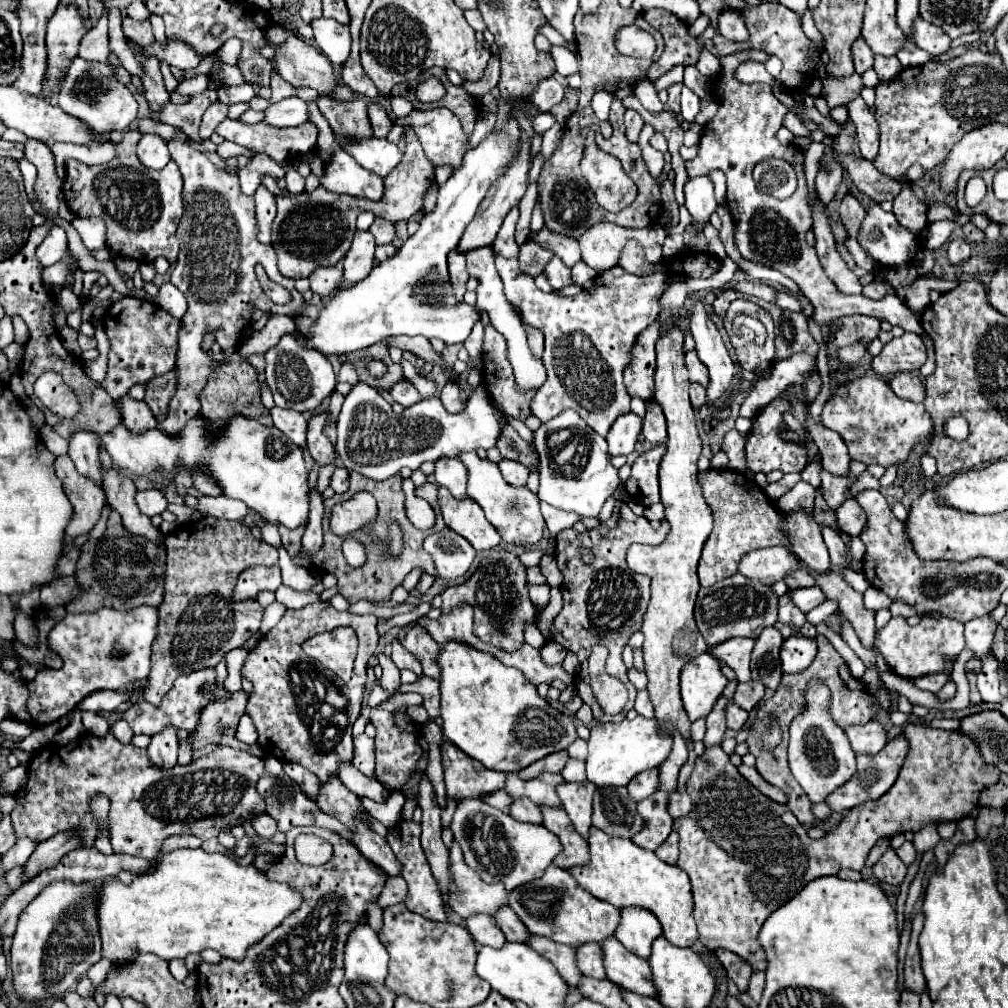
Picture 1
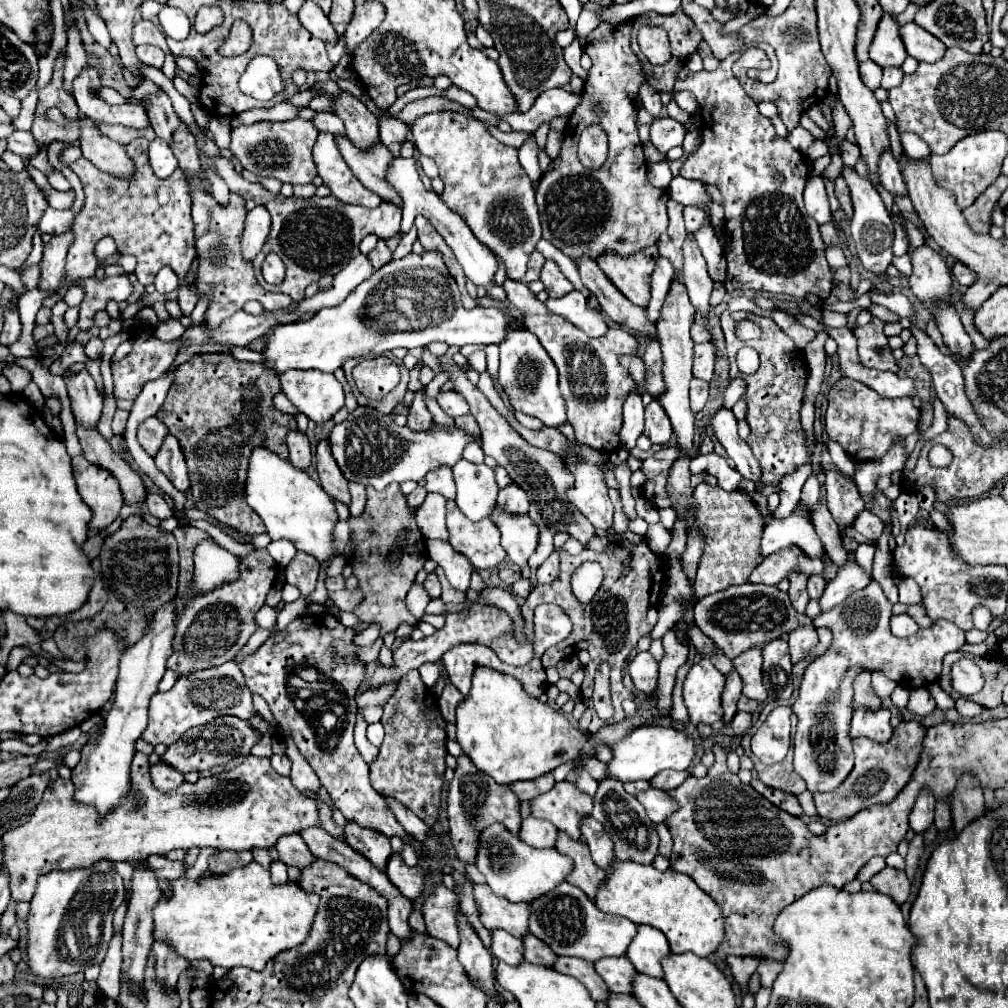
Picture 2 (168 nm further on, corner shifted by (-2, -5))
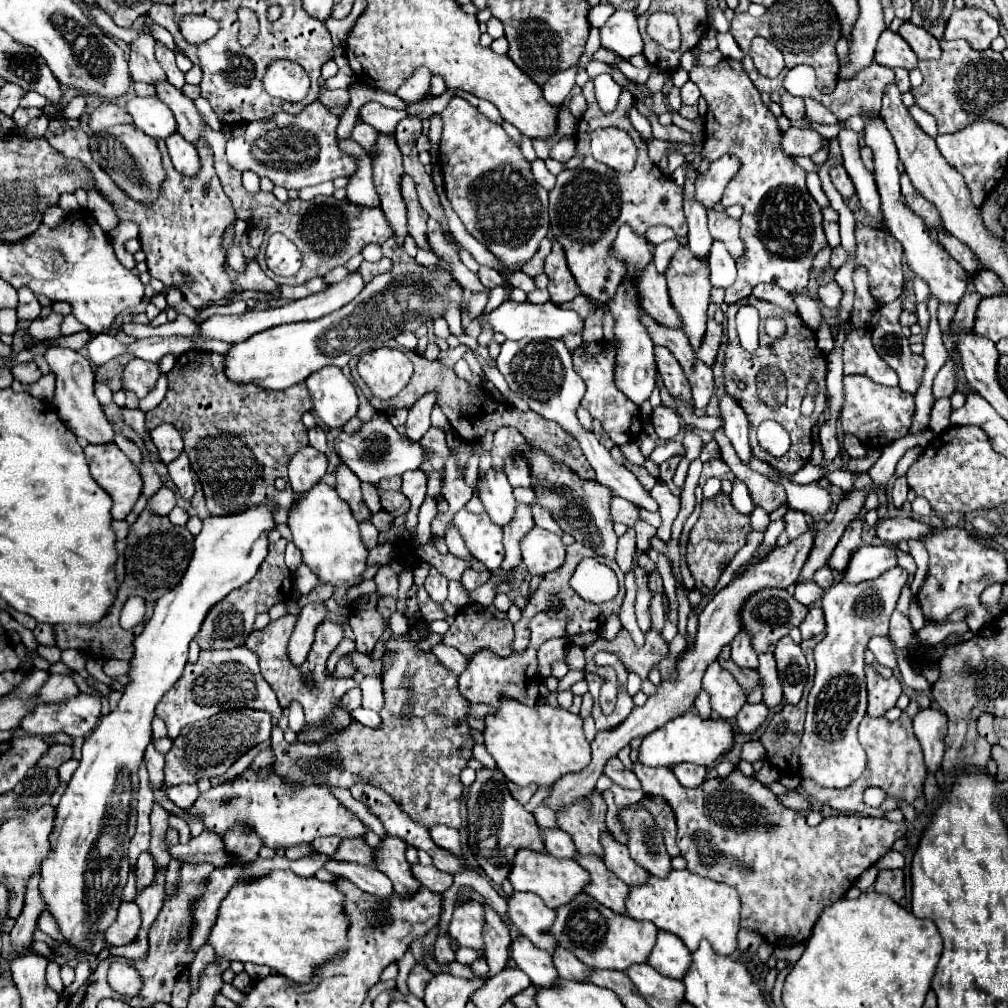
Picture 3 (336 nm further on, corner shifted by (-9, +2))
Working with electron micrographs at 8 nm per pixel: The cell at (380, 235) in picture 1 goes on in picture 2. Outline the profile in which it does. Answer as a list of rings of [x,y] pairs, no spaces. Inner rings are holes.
[[[378,240],[378,246],[368,254],[368,260],[370,260],[370,264],[374,266],[374,270],[382,268],[384,264],[388,264],[388,262],[392,260],[392,254],[390,254],[388,246],[384,244],[384,240]]]

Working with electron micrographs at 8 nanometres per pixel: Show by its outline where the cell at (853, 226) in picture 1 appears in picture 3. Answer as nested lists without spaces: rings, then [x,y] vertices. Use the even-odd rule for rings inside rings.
[[[843,167],[831,169],[831,181],[837,187],[837,191],[843,195],[843,199],[849,199],[855,195],[855,187],[853,187],[853,183],[851,183],[851,179]]]

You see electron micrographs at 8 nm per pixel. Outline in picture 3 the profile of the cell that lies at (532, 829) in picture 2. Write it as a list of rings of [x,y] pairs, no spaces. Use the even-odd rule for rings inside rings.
[[[541,829],[541,841],[545,845],[545,851],[561,857],[571,859],[575,855],[575,845],[571,843],[571,837],[563,829]]]

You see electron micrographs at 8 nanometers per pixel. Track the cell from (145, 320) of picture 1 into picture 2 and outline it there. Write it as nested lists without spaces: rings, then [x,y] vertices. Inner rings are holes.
[[[136,328],[132,352],[126,358],[122,358],[120,362],[112,364],[114,398],[134,400],[142,392],[142,386],[146,382],[160,378],[170,368],[170,364],[176,358],[176,352],[178,352],[178,342],[162,342],[152,334],[152,328]]]

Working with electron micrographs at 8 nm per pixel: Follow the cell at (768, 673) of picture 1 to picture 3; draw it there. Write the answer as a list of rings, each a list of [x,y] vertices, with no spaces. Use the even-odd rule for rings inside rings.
[[[787,635],[775,645],[775,661],[777,661],[777,671],[779,679],[783,685],[783,697],[785,703],[799,703],[803,687],[807,683],[807,661],[797,643]]]

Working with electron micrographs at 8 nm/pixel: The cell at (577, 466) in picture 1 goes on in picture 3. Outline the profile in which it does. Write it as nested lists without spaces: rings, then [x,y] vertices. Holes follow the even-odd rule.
[[[613,497],[611,499],[611,519],[615,523],[625,523],[627,527],[633,527],[633,523],[639,519],[639,513],[631,501],[625,501],[621,497]]]

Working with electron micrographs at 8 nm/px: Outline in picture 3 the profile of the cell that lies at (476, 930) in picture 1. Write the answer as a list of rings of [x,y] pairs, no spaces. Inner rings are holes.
[[[517,937],[511,941],[511,957],[521,971],[525,971],[533,985],[551,985],[559,977],[553,963],[551,953],[535,947],[527,937]]]

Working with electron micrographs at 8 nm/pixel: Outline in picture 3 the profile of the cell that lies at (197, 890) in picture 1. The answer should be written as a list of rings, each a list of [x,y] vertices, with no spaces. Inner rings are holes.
[[[271,871],[255,879],[239,879],[229,895],[221,901],[217,921],[209,933],[207,945],[211,945],[217,957],[229,961],[251,961],[267,965],[297,983],[311,979],[311,969],[325,963],[327,957],[335,957],[343,951],[347,933],[347,919],[343,915],[343,895],[331,883],[323,883],[315,877],[299,877],[291,871]]]

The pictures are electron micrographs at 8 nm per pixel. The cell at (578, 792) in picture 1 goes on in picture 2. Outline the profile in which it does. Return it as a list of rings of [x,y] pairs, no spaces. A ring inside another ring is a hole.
[[[586,816],[582,820],[582,836],[586,838],[586,844],[592,852],[592,860],[596,862],[596,866],[600,866],[602,870],[608,872],[608,866],[612,866],[612,858],[614,858],[614,848],[612,848],[612,838],[606,834],[604,826]]]

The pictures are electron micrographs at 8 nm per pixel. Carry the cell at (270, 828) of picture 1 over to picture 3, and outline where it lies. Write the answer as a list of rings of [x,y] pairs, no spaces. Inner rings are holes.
[[[327,859],[327,863],[323,867],[329,873],[335,873],[339,877],[345,877],[345,879],[353,881],[359,889],[363,889],[363,891],[367,891],[371,895],[379,895],[383,899],[391,899],[391,893],[393,893],[391,881],[387,879],[387,875],[383,875],[379,869],[375,869],[371,865]]]

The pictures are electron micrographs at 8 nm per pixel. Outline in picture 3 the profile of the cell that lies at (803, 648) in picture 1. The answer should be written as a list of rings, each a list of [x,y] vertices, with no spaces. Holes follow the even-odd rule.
[[[811,607],[809,613],[807,613],[807,617],[803,619],[803,623],[799,625],[799,631],[801,631],[803,639],[811,639],[811,637],[823,633],[823,627],[825,627],[825,623],[823,623],[823,611],[819,607]]]

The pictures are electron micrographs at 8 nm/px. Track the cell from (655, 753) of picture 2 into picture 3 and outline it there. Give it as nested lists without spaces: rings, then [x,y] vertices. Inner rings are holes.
[[[693,711],[673,719],[671,723],[655,729],[653,733],[645,735],[639,747],[639,763],[647,767],[673,767],[677,763],[695,763],[695,765],[713,765],[723,753],[733,747],[733,729],[723,719],[701,719]]]

